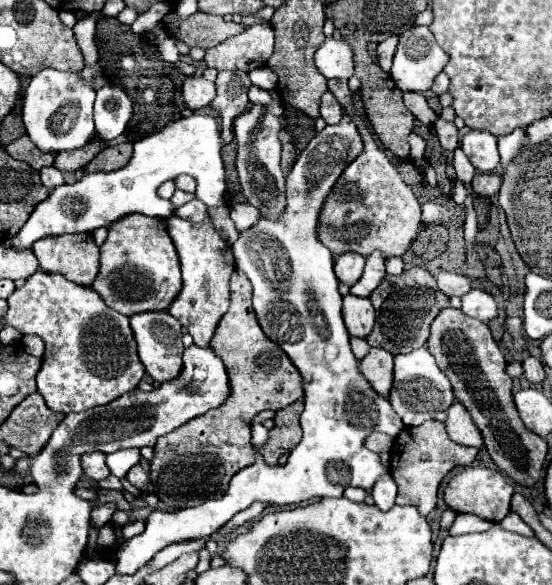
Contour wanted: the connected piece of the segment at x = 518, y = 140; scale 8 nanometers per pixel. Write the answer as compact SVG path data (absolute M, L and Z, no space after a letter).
M515 129L511 135L505 135L505 137L497 139L503 167L507 167L509 161L519 153L519 149L523 147L523 139L525 139L525 129Z

